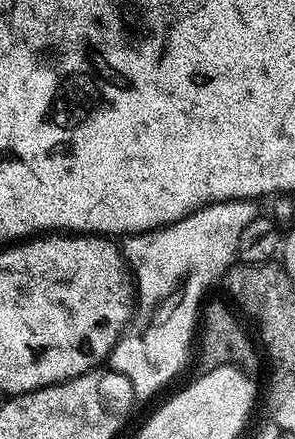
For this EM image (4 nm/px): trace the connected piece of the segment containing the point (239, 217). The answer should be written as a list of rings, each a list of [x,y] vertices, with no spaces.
[[[222,201],[216,205],[206,205],[196,213],[189,214],[177,223],[163,229],[151,229],[148,233],[130,234],[122,242],[121,252],[133,274],[137,286],[137,304],[130,325],[123,330],[123,336],[115,344],[109,358],[110,368],[116,369],[133,387],[136,398],[151,397],[162,385],[167,385],[183,369],[187,352],[192,352],[193,338],[197,333],[197,318],[201,313],[203,292],[211,284],[218,282],[223,274],[236,264],[239,252],[237,243],[241,231],[253,223],[257,216],[256,202]]]

